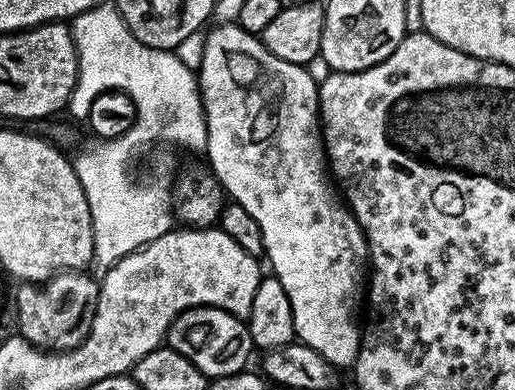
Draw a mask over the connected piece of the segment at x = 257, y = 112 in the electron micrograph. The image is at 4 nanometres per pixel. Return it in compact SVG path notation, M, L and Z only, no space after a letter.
M230 21L223 27L218 27L206 39L202 47L202 60L196 63L196 74L198 76L198 90L202 92L202 108L206 114L206 146L204 155L207 155L208 166L220 181L223 192L233 202L244 205L248 213L260 225L260 233L264 241L265 258L270 258L270 267L273 274L284 285L284 293L288 293L288 301L292 301L292 313L294 314L294 333L297 342L308 345L320 353L334 367L339 369L350 369L354 366L354 359L358 355L358 344L360 342L360 319L354 316L354 310L359 310L358 294L363 294L364 280L368 275L368 252L366 250L366 238L352 214L349 207L340 198L331 176L328 174L328 160L326 157L326 145L322 142L322 129L320 116L318 114L318 89L319 84L309 75L307 68L301 63L292 61L280 61L268 48L264 46L261 38L250 35L239 27L237 22Z

